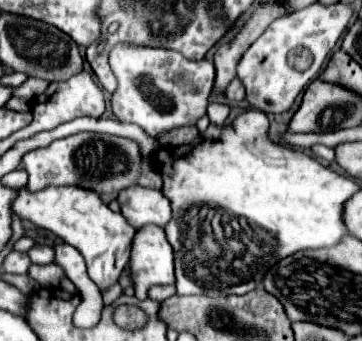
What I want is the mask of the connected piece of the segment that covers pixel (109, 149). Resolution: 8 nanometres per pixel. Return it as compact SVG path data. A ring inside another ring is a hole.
M82 132L68 136L64 140L54 140L50 146L42 150L30 150L22 156L22 166L28 172L28 188L30 190L42 190L46 186L82 186L88 190L94 190L98 194L104 192L120 192L126 186L134 186L140 172L140 152L136 142L128 138L118 136L106 136L96 132Z

